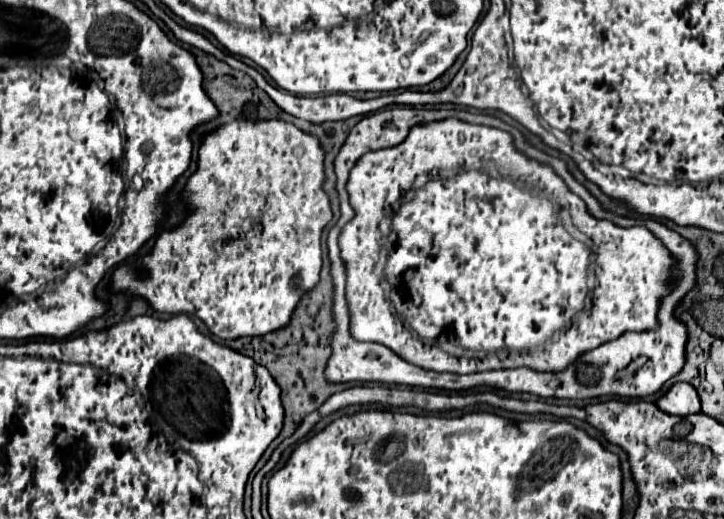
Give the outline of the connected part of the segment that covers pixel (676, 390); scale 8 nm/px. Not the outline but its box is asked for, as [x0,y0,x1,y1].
[656,382,700,416]

